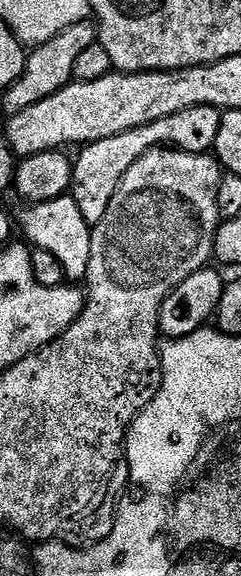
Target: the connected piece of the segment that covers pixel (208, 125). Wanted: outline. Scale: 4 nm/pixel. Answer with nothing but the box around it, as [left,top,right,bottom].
[70,106,223,226]

